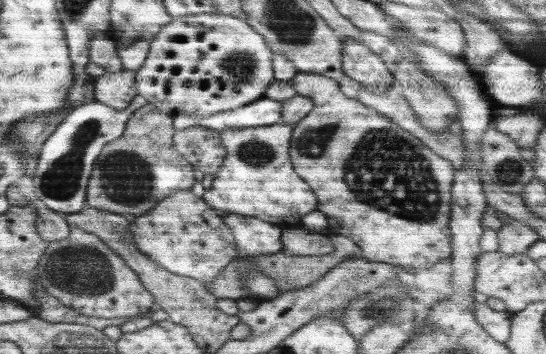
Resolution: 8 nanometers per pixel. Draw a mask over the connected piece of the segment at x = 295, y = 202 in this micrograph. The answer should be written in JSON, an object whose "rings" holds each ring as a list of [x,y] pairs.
{"rings":[[[276,124],[276,125],[269,125],[269,126],[261,126],[261,127],[241,127],[240,129],[237,128],[228,128],[223,130],[220,133],[220,138],[222,139],[223,146],[227,149],[227,156],[223,161],[223,165],[219,167],[219,171],[217,171],[216,177],[213,179],[213,185],[209,190],[204,192],[202,198],[204,199],[205,203],[216,210],[218,213],[223,212],[231,212],[237,213],[239,215],[245,216],[255,216],[255,218],[259,218],[261,220],[265,220],[266,222],[272,223],[274,226],[281,226],[281,227],[295,227],[300,226],[302,223],[302,219],[307,215],[307,213],[311,213],[311,211],[317,211],[317,197],[315,197],[316,193],[313,193],[311,187],[301,179],[300,175],[295,173],[293,170],[293,165],[291,165],[291,159],[289,157],[290,148],[291,148],[291,138],[293,134],[294,124]]]}

